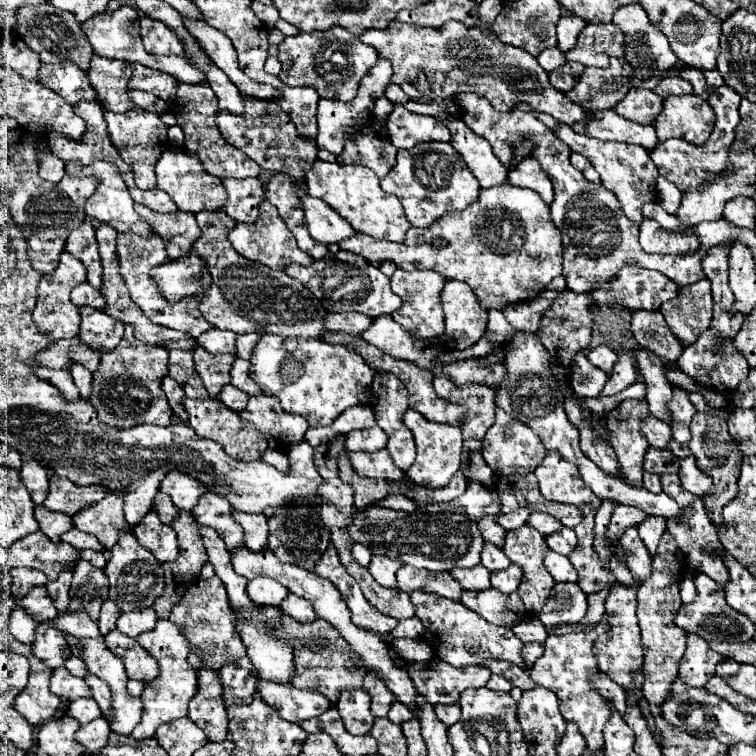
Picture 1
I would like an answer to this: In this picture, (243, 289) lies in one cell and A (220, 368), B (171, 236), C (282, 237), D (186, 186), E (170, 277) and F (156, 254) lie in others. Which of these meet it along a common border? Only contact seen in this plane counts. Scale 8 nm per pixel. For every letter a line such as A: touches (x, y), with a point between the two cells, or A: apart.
A: apart
B: touches (199, 229)
C: touches (247, 258)
D: touches (208, 208)
E: touches (199, 257)
F: touches (205, 296)

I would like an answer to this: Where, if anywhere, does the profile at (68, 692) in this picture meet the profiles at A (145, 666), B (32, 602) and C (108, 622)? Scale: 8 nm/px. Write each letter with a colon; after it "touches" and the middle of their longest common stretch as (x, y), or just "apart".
A: apart
B: apart
C: apart

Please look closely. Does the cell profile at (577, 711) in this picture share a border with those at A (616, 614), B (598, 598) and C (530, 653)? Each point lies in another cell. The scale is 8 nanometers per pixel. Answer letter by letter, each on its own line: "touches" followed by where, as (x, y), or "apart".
A: touches (597, 640)
B: touches (594, 622)
C: touches (538, 657)

